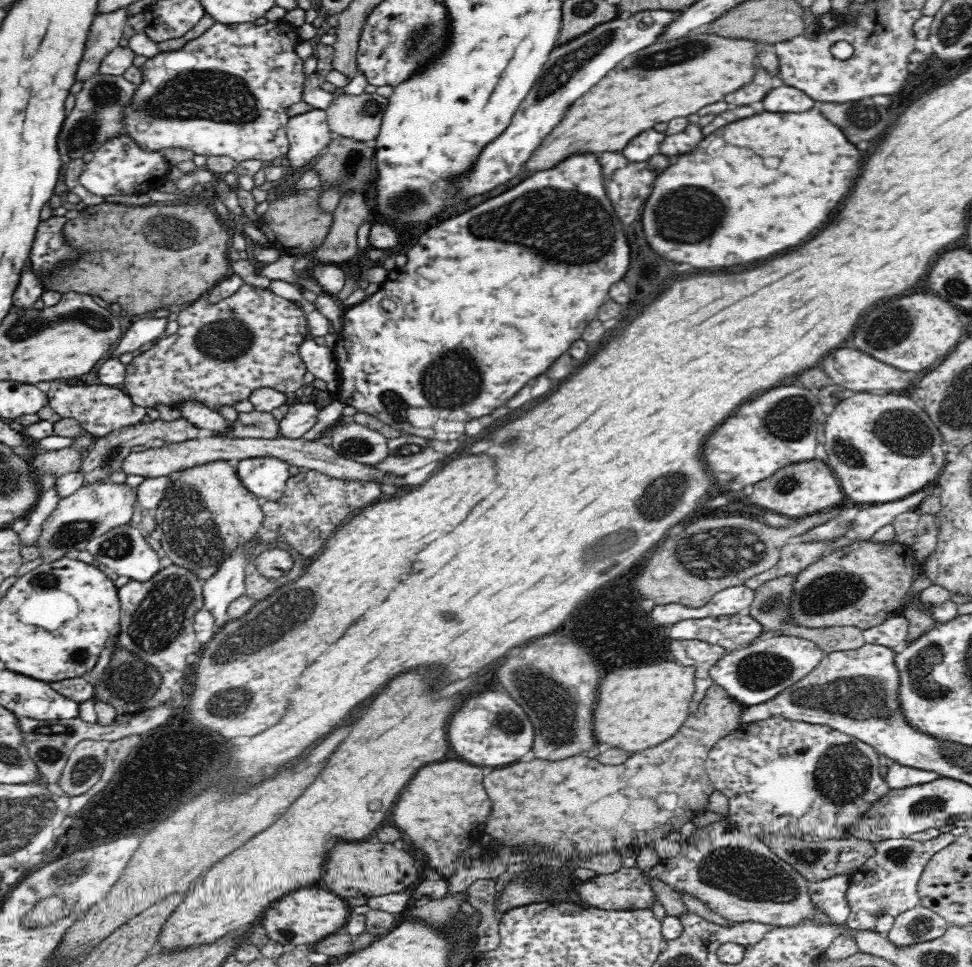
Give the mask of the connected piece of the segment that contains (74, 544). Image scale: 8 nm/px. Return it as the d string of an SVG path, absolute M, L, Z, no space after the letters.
M100 482L89 484L84 487L82 485L72 495L61 498L56 502L52 514L48 516L44 522L40 540L36 544L40 555L38 559L42 558L45 562L55 561L59 558L66 557L64 554L68 550L85 550L86 545L95 538L107 534L111 529L125 526L132 523L132 512L134 512L134 505L136 505L136 491L135 488L127 483L113 483Z

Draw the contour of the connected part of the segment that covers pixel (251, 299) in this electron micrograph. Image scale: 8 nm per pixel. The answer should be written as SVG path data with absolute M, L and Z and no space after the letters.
M245 282L232 296L220 302L210 303L208 299L204 300L200 297L190 304L182 306L182 310L175 318L179 324L179 328L175 334L167 337L162 336L151 349L144 351L139 356L135 356L132 361L126 365L126 376L122 388L125 394L130 396L134 405L152 409L156 409L157 406L162 405L172 406L178 409L178 406L187 401L198 401L198 403L208 406L208 409L218 411L221 406L234 406L241 400L249 399L254 391L261 388L273 388L282 392L284 395L287 395L287 393L297 393L304 388L304 374L306 374L307 366L300 358L298 348L302 342L310 338L311 335L307 325L306 315L298 303L278 296L272 293L268 288L252 286Z

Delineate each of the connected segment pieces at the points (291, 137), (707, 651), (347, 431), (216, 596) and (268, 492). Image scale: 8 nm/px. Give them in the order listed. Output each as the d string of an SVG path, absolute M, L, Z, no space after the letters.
M315 108L289 117L287 137L289 149L284 157L289 166L294 169L312 166L331 141L326 111Z
M671 639L671 652L676 656L676 660L680 665L694 666L696 668L694 680L695 693L693 700L701 702L706 694L706 690L713 685L712 677L710 677L710 668L717 664L724 649L718 645L710 645L707 642L697 640L676 640Z
M350 422L330 431L331 448L343 458L374 465L389 456L387 438L378 431Z
M256 540L248 544L238 544L238 548L220 564L220 568L208 580L203 581L203 607L214 615L215 632L232 620L228 614L229 604L247 594L246 550L258 543Z
M259 457L238 461L236 466L240 482L248 492L254 494L261 501L272 501L282 498L291 477L288 468L290 464L278 458Z

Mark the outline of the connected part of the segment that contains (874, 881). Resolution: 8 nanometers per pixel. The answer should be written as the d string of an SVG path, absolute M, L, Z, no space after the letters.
M947 832L940 833L926 842L916 842L911 837L875 842L874 856L868 858L867 862L851 875L851 884L846 894L851 912L845 920L845 925L856 931L873 931L876 920L882 915L897 917L920 906L921 899L917 887L924 867L930 857L952 844L955 838L956 836Z

